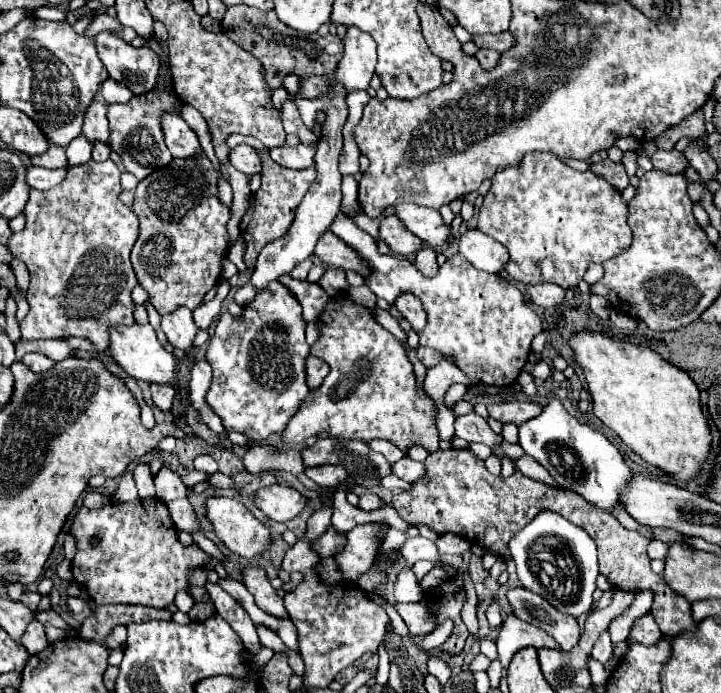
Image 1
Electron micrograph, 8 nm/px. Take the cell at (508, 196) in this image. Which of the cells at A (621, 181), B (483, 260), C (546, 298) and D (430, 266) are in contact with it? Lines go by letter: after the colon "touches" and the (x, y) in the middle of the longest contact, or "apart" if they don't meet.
A: touches (606, 180)
B: touches (501, 244)
C: touches (550, 283)
D: apart

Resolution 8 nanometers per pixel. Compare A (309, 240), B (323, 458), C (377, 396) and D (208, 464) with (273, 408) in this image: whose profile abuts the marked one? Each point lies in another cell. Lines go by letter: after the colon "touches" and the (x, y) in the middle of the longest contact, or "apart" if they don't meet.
A: touches (266, 286)
B: apart
C: touches (297, 411)
D: apart

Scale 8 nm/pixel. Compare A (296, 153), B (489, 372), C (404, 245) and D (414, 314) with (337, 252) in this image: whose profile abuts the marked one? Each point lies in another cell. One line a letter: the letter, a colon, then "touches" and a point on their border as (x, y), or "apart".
A: apart
B: touches (348, 246)
C: apart
D: apart

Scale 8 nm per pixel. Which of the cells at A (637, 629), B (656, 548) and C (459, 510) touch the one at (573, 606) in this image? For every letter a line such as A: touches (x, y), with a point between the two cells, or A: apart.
A: apart
B: apart
C: touches (563, 518)

